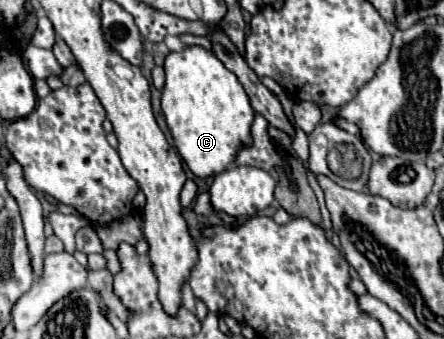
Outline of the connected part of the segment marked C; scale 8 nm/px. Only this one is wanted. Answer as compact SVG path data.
M198 45L186 47L184 51L168 53L164 61L164 71L166 71L166 83L162 89L162 111L182 161L198 177L208 177L224 171L236 157L238 147L242 143L250 143L250 123L256 111L252 109L244 87L240 85L238 77L230 69L226 69L222 61L218 61L208 49L202 49Z

